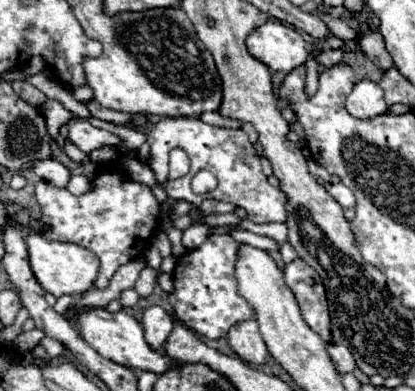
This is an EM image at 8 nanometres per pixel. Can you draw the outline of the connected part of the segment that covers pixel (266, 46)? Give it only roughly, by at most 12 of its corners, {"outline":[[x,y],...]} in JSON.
{"outline":[[272,20],[246,44],[268,68],[290,72],[310,56],[298,30]]}

